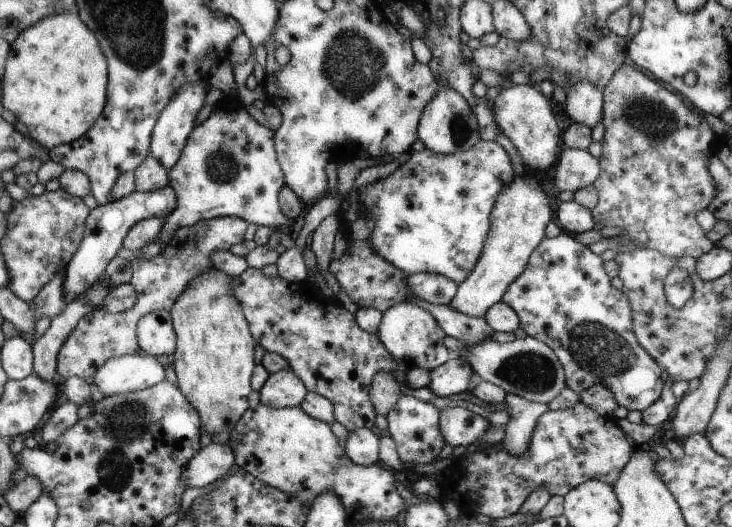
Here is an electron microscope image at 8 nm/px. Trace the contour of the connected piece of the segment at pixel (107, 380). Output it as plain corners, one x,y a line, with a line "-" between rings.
137,352
136,355
122,355
121,357
114,357
106,361
97,370
93,384
98,386
98,390
102,392
104,397
111,397
120,393
135,393
162,382
166,378
164,371
165,369
162,367
162,364
153,355

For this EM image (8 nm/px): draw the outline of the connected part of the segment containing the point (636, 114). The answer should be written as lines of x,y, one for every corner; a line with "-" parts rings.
624,63
621,68
613,74
612,80
605,86
603,91
605,106
602,122
605,126
605,132
601,142
602,156
599,158
601,162
601,174
597,180
593,182
599,194
599,201
592,211
593,217
596,221
600,222
602,226
616,226
616,228
620,228
622,231
617,236
595,242
590,246
590,250
593,251
594,254
602,254
605,250
614,250
617,254
624,254
633,253
638,249
650,249
661,252
667,257
677,259
680,257
694,257
697,259
709,253
710,248
715,246
715,244
712,244
712,242
706,238
706,232
698,226
696,214
698,214
700,210
708,208
712,199
715,197
715,180
706,162
706,158
709,158
708,154
711,154
710,142
712,142
712,138
714,138
714,132
712,132
710,124
700,116
700,112
694,112
690,106
686,106
681,95
676,92
670,92
670,89
664,88
664,84
660,86
656,80
650,80
646,74
640,72
640,69
636,70
636,68
632,68
632,64
630,63

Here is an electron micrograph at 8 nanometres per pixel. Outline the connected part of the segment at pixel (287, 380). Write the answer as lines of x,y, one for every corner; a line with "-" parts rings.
291,368
272,373
259,390
260,402
275,409
300,406
310,393

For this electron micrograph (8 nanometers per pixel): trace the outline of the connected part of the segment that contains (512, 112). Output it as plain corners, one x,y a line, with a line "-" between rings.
514,85
503,88
493,100
496,124
517,148
529,172
548,170
557,160
560,152
560,130
550,110
550,102
544,94
532,85

